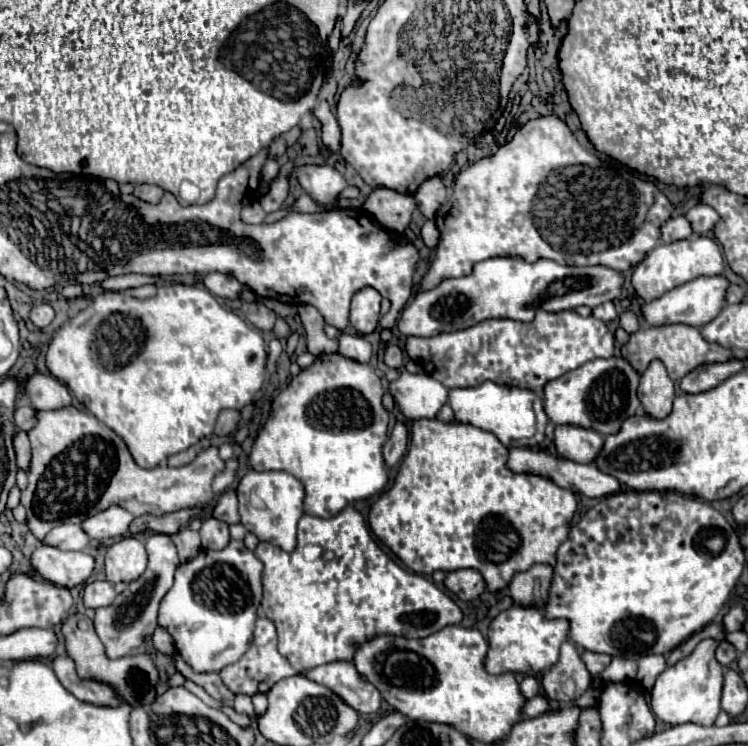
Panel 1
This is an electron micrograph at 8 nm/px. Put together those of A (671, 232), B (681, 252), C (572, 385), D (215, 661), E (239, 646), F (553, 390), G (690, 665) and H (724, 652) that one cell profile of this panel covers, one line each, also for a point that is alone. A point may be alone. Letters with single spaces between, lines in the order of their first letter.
A
B
C F
D E
G
H

